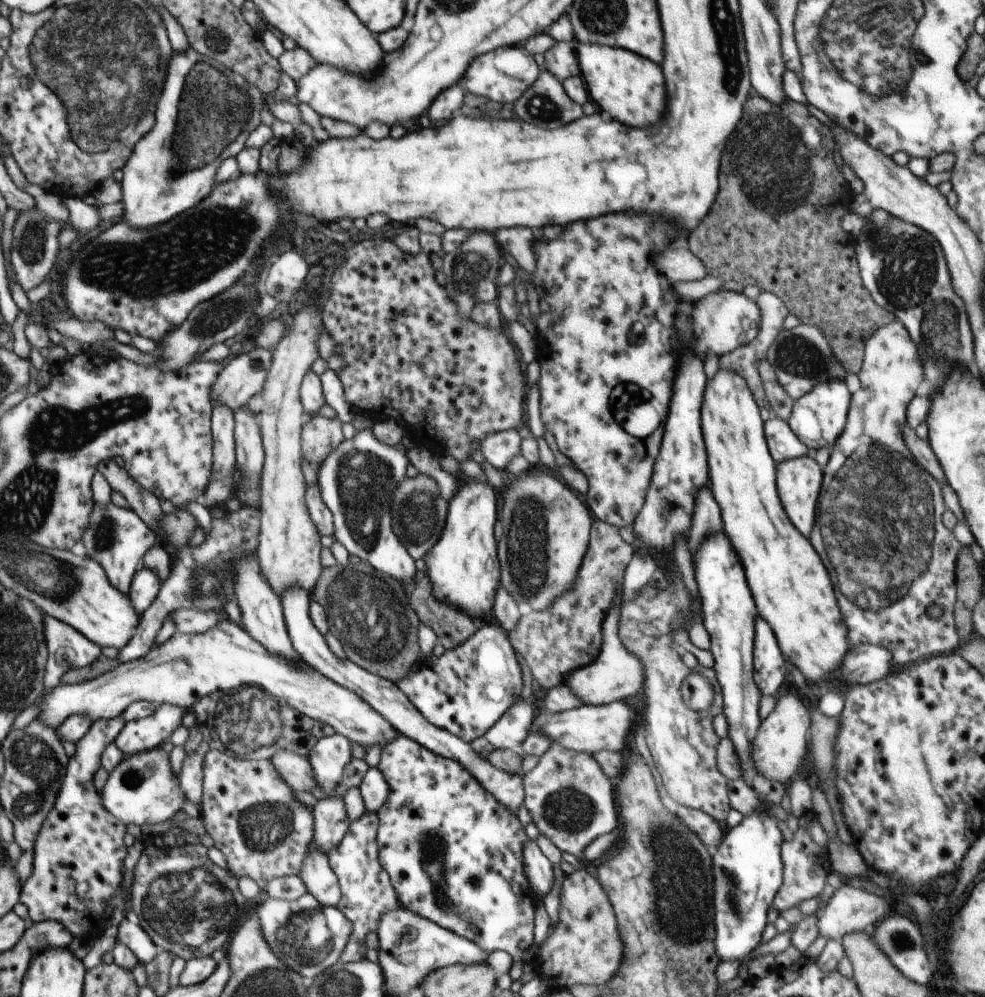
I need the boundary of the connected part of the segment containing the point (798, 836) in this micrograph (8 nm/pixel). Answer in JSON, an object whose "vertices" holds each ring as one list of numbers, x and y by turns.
{"vertices":[[802,826,793,833,792,840,782,842,783,883,773,900,773,906,779,913,790,908,798,908,804,900,820,895,826,886,828,874,832,872,826,851,824,846,814,844,814,840,810,838,810,832]]}

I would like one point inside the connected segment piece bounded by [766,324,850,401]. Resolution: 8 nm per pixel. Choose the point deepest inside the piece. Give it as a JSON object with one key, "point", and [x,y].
{"point":[802,356]}

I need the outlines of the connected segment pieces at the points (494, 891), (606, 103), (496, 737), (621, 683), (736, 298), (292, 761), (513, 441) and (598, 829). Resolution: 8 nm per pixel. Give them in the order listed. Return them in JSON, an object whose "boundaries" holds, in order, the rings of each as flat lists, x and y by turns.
{"boundaries":[[[398,734,394,740,390,740,383,747,378,770,384,774,384,780,390,786,390,794,386,804,378,810,379,827,377,830,376,840,378,842,378,860,382,864,382,868,388,872,391,883,396,891,399,904,404,906,406,910,422,916,438,924,442,928,454,932,460,938,466,938,470,942,474,942,486,954,494,952,494,950,502,950,508,952,512,958,512,968,509,975,513,981,517,981,522,976,523,954,530,949,534,942,534,911,539,901,537,894,531,889,530,883,526,878,524,869,524,842,528,842,530,838,526,834,524,826,518,820,518,816,510,810,506,810,506,804,502,804,500,800,496,800,494,794,486,792,486,788,482,786,480,780,476,780,466,768,462,768,462,764,458,764,456,760,450,760,447,757,440,756,432,750,422,746,420,743]],[[575,43,580,75,590,101,598,104,612,118,628,126,648,126,658,122,664,112,664,76,658,64,623,48,601,44]],[[518,699,506,710,502,718,485,734,471,742,472,750,487,760,498,749,519,751,532,728,538,707]],[[622,604,611,608,602,623,603,643,600,656,592,664,575,670,567,679,568,688,583,705,604,705,614,701,622,701,638,694,644,684,644,674,640,662,626,650,620,640,618,624,620,624,620,608]],[[720,289,718,292,703,296,693,305,694,336,692,336,692,340,696,340,696,342,692,342,692,346,696,350,691,351,696,352,700,356,700,360,704,360,710,352,714,356,730,354,737,348,756,340,756,336,760,332,762,312,760,312,758,304,749,300,744,293]],[[276,752,270,762,280,772,293,791,312,792,318,786,314,772,308,757,300,756,295,752]],[[518,430,489,434,486,440,482,440,480,452,494,468,505,470,508,463,521,454,522,440]],[[554,742,542,754,534,770,526,774,521,773,521,775,525,792,523,805,528,809,539,834,544,834,554,846,558,846,560,852,569,852,580,860,586,847,598,836,619,828,621,821,619,820,619,807,616,803,617,786,598,766,598,760,594,760,594,755,568,750,560,746,558,742]]]}

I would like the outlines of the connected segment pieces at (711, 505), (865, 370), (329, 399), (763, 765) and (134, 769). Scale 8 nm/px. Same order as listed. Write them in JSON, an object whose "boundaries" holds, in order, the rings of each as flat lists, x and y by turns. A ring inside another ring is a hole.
{"boundaries":[[[700,488,694,504,694,516,692,516,692,528,688,536,688,546,694,552,698,544,706,538,710,532,720,532,722,530,722,518,720,518,720,508,710,492,710,488]],[[899,320,882,326,866,341,864,360,857,375,860,388,851,394,846,426,831,448,830,460,823,468,824,480,818,496,816,522,810,532,810,544,820,554,820,560,828,571,844,616,842,620,846,620,848,626,848,642,854,644,850,649,863,644,884,646,892,652,892,662,899,669,928,656,955,652,961,644,955,626,954,604,957,595,956,560,963,546,942,521,944,512,948,510,942,496,942,485,915,462,902,436,902,428,907,425,908,403,924,382,924,370,917,345],[932,605,943,610,939,618,928,616,927,608]],[[326,369,319,376,322,384,322,394,324,394,324,402,336,410,337,418,343,424,352,422,355,412,350,406,350,402,344,398,344,391,339,376,334,370]],[[786,694,776,701,776,707,764,720,761,720,758,732,752,740,750,760,754,760,754,768,772,782,789,785,797,777,798,768,809,750,810,714,808,704,800,700,796,694]],[[162,746,138,755,126,757,112,772,109,772,106,786,102,788,102,801,106,810,122,820,125,825,136,826,168,822,184,804,185,790,181,778,176,778,168,764,168,754]]]}

